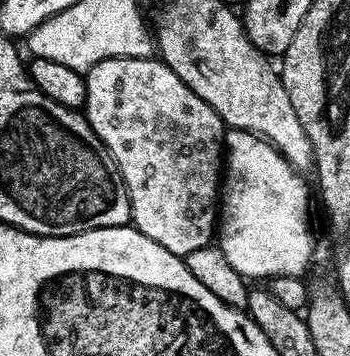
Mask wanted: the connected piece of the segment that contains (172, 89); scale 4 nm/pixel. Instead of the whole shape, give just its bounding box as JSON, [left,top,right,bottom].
[85,57,225,257]

